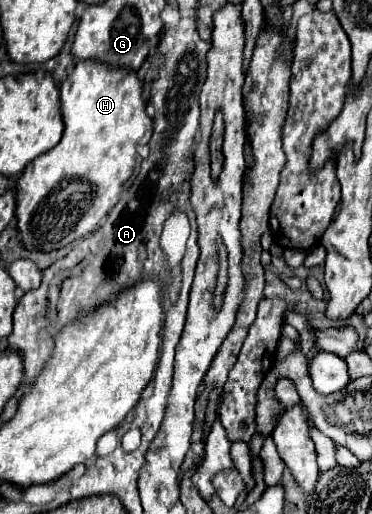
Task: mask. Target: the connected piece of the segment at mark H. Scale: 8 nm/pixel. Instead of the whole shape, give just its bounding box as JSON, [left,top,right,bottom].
[16,63,152,251]

